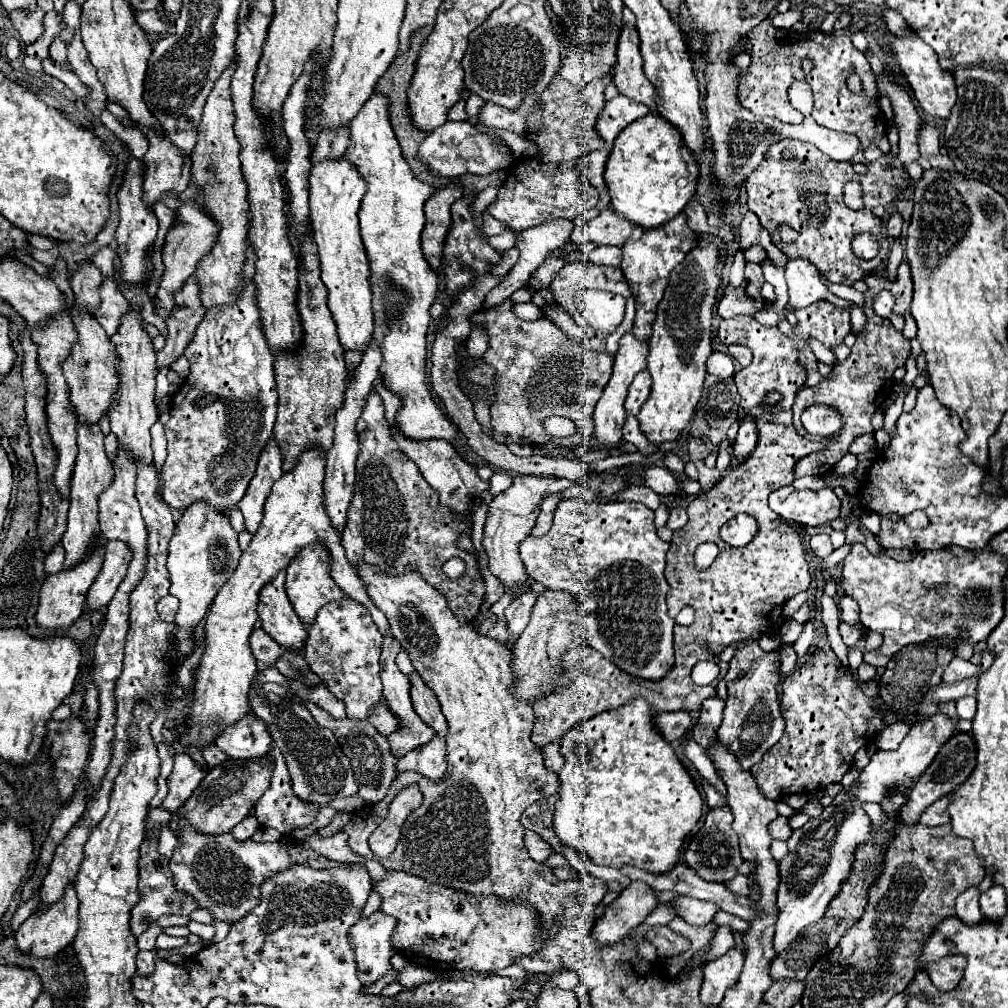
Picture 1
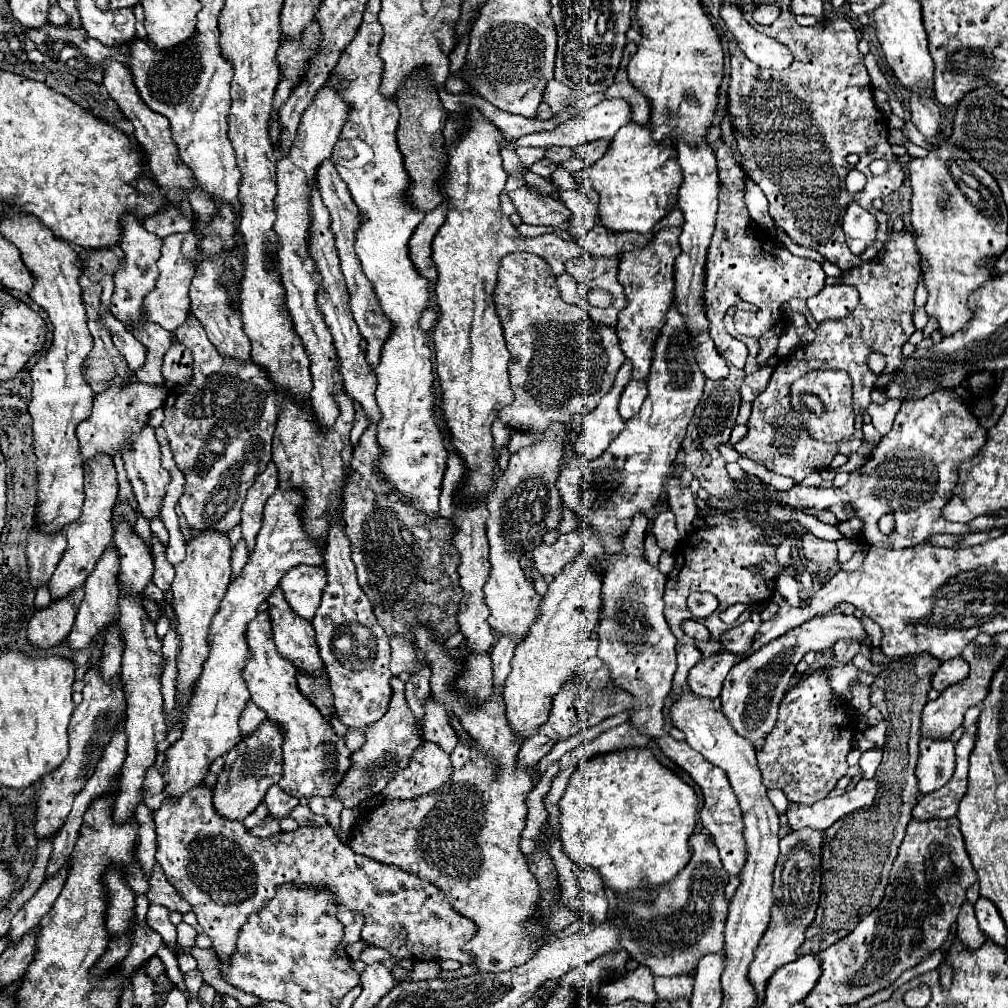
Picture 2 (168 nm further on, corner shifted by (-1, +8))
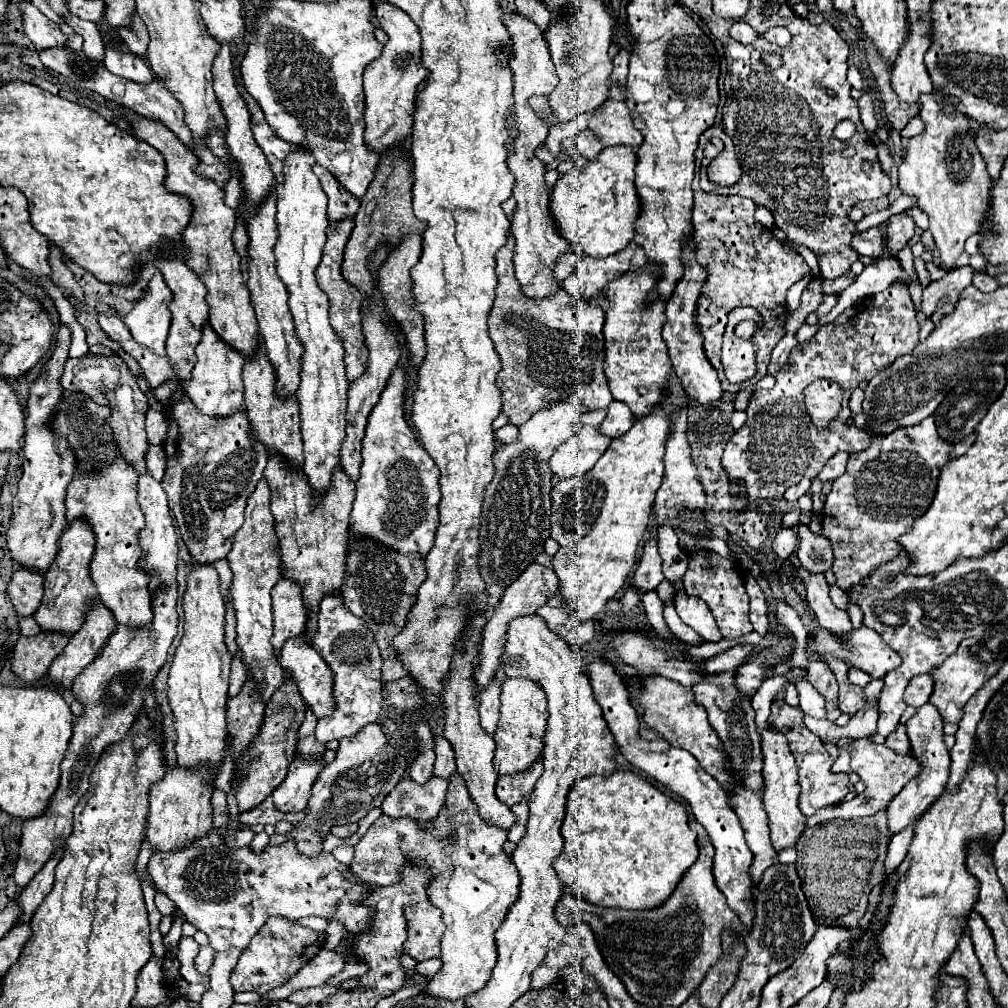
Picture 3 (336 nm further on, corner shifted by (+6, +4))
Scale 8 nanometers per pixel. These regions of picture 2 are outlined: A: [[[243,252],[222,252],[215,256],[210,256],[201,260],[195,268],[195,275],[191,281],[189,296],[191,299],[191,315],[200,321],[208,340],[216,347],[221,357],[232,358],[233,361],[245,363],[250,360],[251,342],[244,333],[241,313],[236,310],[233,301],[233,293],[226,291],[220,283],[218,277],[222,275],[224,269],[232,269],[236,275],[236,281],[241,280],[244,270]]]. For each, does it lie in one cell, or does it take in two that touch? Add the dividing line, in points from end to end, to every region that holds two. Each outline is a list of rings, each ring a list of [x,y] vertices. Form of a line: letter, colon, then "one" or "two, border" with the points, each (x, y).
A: one

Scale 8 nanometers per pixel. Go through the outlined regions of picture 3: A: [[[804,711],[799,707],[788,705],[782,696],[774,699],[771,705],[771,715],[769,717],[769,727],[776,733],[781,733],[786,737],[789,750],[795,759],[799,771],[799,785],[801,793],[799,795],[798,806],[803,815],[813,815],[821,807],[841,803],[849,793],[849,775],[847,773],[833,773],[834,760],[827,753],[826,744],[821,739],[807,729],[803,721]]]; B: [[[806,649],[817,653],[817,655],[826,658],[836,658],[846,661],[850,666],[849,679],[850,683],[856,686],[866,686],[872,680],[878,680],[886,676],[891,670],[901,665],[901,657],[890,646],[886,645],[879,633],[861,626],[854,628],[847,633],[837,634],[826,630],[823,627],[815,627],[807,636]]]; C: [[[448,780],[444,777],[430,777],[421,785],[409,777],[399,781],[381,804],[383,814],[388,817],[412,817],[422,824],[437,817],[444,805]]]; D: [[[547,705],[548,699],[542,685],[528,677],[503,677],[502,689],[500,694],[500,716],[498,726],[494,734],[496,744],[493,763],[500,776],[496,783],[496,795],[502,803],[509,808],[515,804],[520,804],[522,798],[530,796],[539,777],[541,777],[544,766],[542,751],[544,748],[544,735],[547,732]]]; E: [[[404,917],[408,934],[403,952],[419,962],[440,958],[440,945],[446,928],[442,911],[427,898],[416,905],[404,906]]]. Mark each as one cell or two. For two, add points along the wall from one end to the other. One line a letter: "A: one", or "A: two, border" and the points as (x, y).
A: one
B: two, border (850, 666), (854, 665), (860, 668), (872, 679)
C: one
D: two, border (540, 759), (537, 759), (519, 772), (500, 775)
E: one

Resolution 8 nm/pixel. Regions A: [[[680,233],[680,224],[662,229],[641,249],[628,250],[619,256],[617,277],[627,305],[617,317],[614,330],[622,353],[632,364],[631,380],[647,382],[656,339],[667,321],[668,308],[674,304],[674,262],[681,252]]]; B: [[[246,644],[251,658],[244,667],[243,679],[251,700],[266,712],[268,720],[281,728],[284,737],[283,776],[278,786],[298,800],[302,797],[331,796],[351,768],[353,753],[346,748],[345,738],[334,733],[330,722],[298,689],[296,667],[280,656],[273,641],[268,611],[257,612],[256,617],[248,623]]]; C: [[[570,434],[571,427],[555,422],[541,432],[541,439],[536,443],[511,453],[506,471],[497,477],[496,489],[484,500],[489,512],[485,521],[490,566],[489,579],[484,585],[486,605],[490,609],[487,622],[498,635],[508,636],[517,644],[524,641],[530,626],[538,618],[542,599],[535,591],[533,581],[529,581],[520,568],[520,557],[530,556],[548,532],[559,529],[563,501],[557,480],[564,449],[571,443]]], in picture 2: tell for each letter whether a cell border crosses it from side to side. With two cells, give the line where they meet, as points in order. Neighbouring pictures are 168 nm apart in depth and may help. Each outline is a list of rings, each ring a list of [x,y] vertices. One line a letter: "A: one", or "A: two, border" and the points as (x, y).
A: one
B: one
C: one

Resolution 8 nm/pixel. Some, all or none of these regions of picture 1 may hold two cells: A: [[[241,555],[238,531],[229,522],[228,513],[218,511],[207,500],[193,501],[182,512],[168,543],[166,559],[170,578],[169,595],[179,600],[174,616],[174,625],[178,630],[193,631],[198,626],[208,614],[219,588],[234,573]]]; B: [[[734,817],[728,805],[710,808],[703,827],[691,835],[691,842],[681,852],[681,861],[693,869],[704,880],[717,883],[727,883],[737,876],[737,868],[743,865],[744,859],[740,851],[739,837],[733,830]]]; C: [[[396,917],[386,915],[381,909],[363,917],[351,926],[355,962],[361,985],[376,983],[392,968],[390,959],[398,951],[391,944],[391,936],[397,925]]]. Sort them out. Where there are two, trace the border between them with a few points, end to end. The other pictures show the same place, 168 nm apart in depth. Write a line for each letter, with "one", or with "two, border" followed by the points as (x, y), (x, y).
A: one
B: one
C: one

